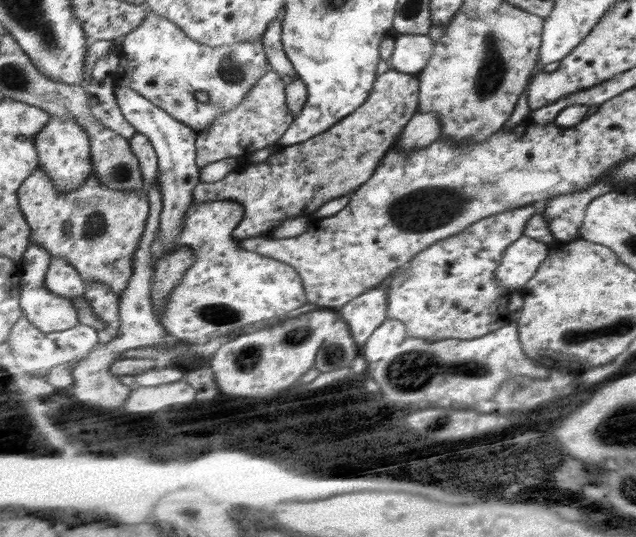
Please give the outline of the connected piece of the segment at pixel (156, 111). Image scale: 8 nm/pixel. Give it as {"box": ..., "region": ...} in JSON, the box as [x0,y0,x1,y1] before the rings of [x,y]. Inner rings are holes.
{"box":[113,87,200,249],"region":[[[118,87],[113,88],[116,102],[118,103],[124,118],[135,128],[137,132],[148,138],[150,144],[154,147],[157,156],[157,182],[159,182],[159,191],[161,192],[161,213],[159,220],[159,240],[157,248],[172,249],[177,245],[175,240],[179,237],[183,225],[183,216],[186,209],[193,202],[191,193],[194,187],[199,183],[200,167],[196,164],[196,147],[195,140],[197,133],[191,130],[183,122],[172,118],[165,110],[152,104],[147,98],[140,96],[131,88]]]}

